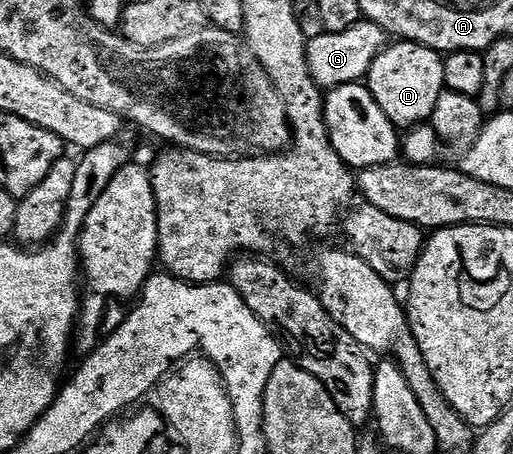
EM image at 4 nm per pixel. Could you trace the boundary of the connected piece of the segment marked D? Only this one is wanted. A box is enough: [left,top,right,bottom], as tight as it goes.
[365,42,445,130]

